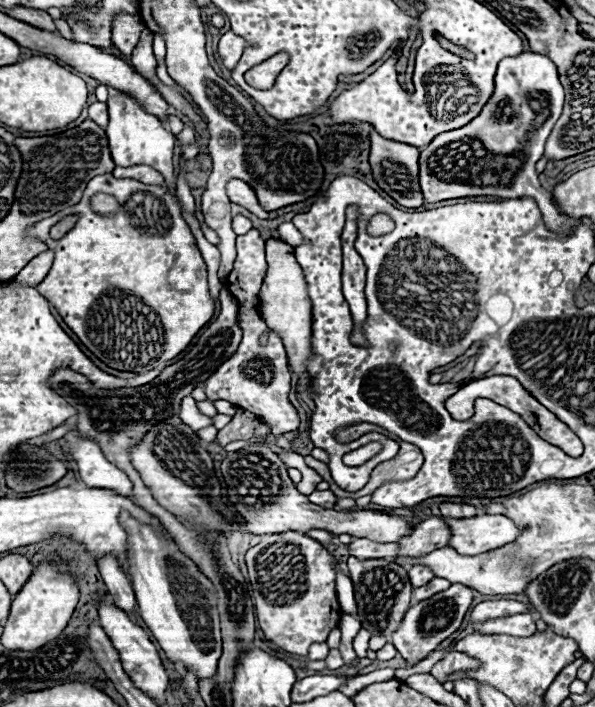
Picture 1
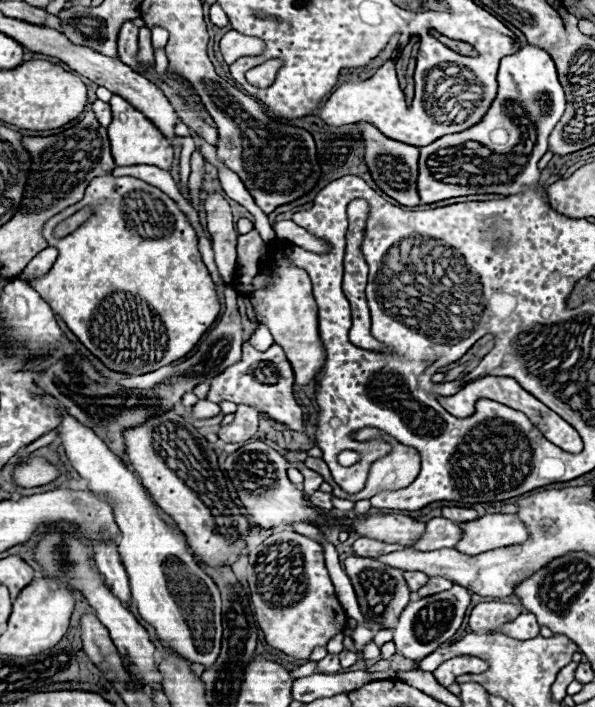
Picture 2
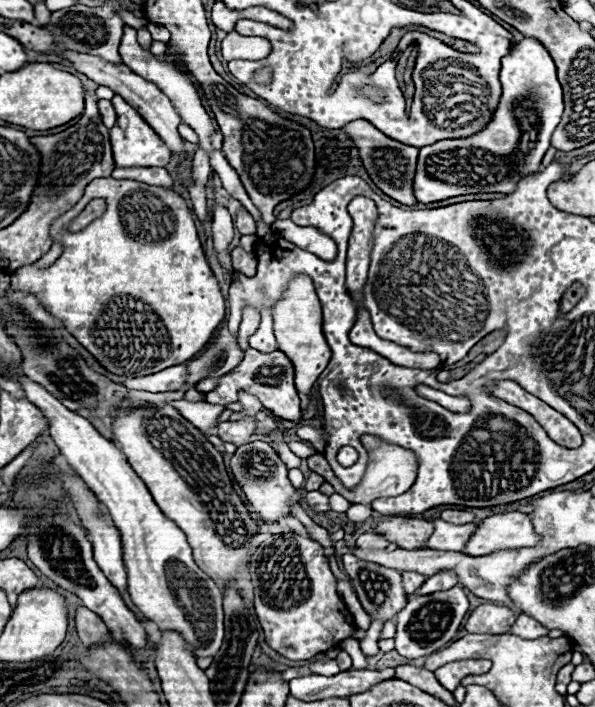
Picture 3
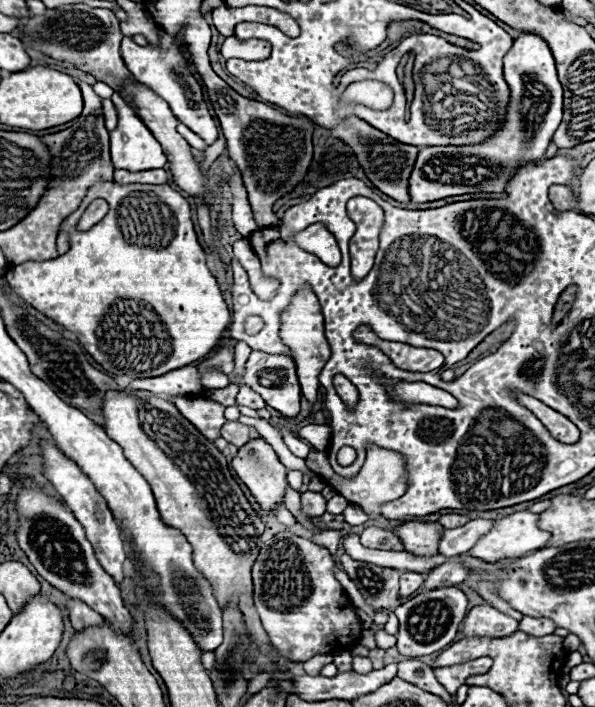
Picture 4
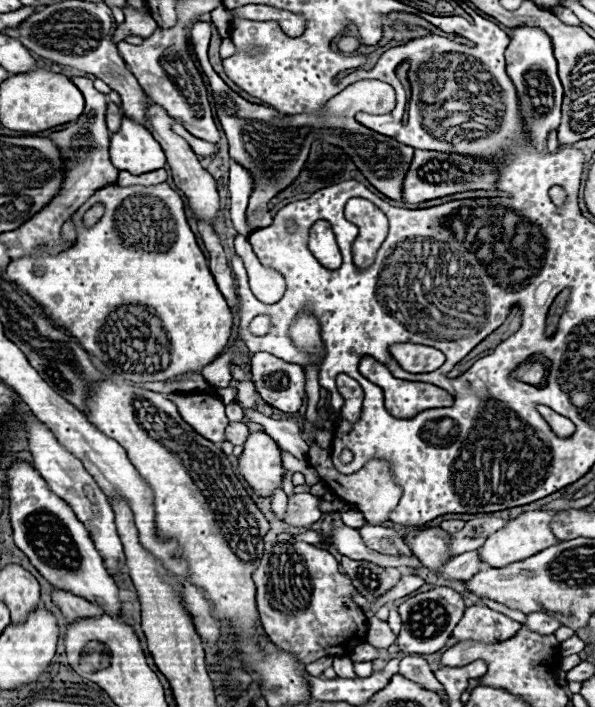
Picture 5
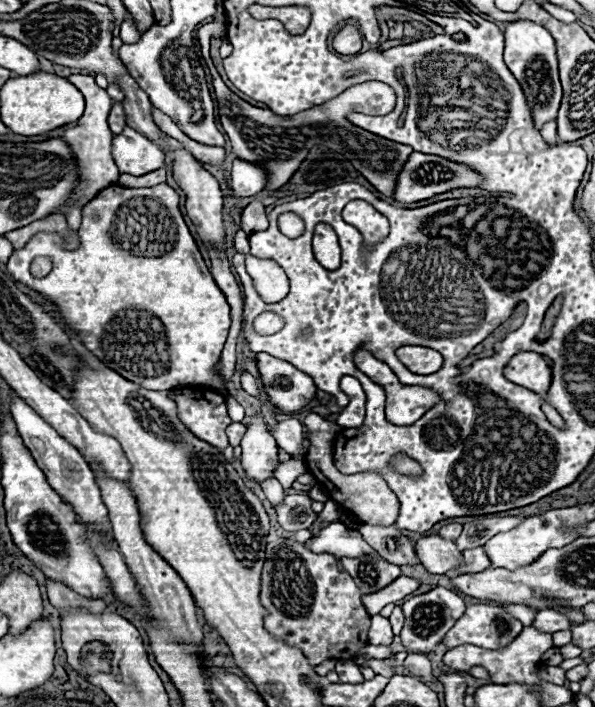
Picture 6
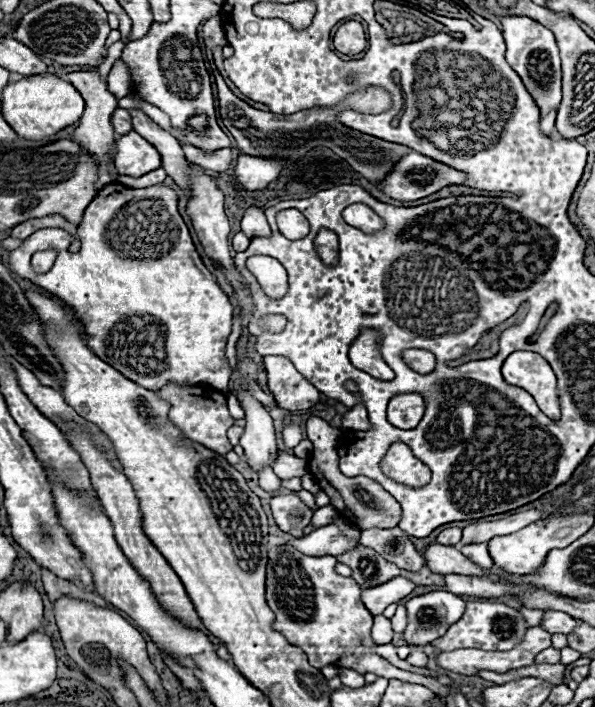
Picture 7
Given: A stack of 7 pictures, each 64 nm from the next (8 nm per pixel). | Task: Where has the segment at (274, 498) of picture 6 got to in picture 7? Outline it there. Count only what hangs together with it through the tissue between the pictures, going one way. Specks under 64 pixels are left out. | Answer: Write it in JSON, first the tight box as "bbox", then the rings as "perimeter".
{"bbox":[259,467,280,497],"perimeter":[[[265,467],[259,473],[259,485],[260,487],[268,492],[271,497],[277,495],[277,490],[279,490],[280,479],[274,473],[272,467]]]}

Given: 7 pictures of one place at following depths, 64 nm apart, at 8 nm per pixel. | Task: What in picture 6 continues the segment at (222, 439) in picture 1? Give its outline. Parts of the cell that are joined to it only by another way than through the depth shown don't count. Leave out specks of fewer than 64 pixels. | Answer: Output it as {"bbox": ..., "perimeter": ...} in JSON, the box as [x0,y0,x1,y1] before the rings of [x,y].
{"bbox":[226,422,246,446],"perimeter":[[[232,422],[228,428],[226,428],[226,434],[230,438],[230,446],[240,446],[240,440],[246,432],[246,426],[242,422]]]}

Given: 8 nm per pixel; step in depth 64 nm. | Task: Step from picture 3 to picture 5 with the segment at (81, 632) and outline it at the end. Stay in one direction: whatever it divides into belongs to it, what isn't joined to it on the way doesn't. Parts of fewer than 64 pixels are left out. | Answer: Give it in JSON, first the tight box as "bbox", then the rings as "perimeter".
{"bbox":[52,588,104,622],"perimeter":[[[54,588],[52,590],[52,600],[60,608],[60,612],[66,616],[66,620],[70,620],[70,622],[74,622],[78,618],[98,618],[98,616],[104,614],[98,604],[88,602],[88,600],[84,600],[80,596],[74,596],[74,594],[66,592],[66,590]]]}

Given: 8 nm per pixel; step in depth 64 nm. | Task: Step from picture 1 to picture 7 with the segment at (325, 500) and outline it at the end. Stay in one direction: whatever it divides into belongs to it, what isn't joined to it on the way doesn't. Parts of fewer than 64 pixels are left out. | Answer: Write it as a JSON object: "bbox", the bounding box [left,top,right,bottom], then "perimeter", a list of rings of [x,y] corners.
{"bbox":[270,494,312,532],"perimeter":[[[280,494],[270,500],[272,514],[280,530],[288,532],[290,528],[306,528],[312,518],[312,510],[296,494]]]}

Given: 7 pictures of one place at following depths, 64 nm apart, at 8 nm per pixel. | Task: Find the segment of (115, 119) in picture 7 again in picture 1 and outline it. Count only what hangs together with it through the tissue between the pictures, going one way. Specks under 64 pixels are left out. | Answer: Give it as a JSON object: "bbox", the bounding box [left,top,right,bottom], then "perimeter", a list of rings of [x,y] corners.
{"bbox":[88,102,108,126],"perimeter":[[[94,102],[88,108],[88,116],[98,124],[98,126],[106,126],[108,124],[108,106],[104,102]]]}

